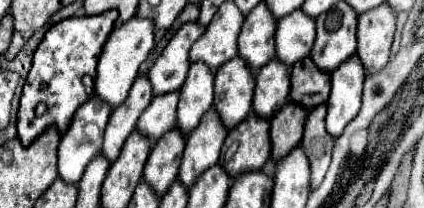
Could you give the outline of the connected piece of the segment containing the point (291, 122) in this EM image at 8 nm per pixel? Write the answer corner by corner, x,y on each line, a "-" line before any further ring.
288,101
278,111
278,115
272,117
270,137
272,137
272,159
274,161
288,155
288,151
294,149
302,141
306,117
308,117
308,111
300,103
292,103
292,101

